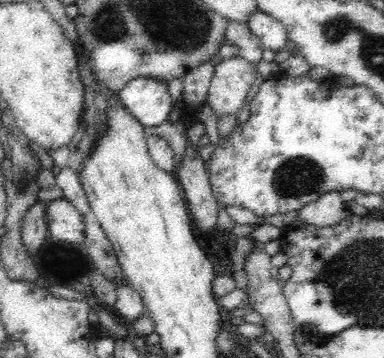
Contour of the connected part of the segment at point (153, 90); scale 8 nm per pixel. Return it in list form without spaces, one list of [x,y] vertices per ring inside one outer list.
[[[138,77],[127,82],[127,85],[118,91],[118,97],[124,103],[124,108],[128,110],[128,113],[144,126],[160,126],[166,122],[175,104],[170,97],[167,83],[146,77]]]

